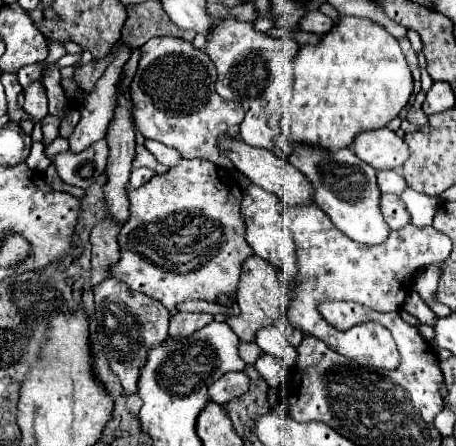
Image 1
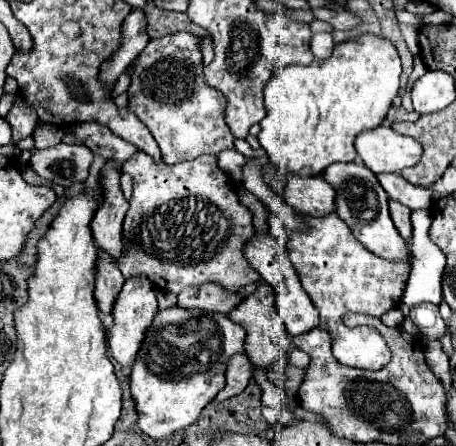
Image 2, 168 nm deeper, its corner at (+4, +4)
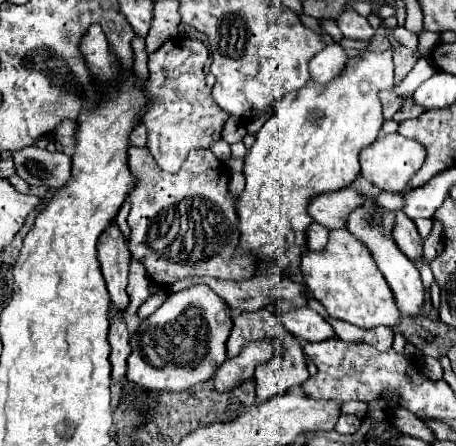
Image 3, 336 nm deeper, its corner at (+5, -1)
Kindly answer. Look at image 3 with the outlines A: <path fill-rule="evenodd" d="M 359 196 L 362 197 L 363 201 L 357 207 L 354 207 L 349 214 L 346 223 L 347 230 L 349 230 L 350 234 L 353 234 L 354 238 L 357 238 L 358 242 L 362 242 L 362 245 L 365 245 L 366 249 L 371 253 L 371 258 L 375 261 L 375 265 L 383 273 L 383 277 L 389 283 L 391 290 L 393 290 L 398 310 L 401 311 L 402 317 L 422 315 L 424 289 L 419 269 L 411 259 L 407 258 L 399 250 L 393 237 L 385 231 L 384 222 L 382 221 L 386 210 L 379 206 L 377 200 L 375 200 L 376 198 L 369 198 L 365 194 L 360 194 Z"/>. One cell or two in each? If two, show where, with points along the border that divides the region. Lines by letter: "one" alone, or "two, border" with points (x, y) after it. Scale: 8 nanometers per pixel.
A: one

